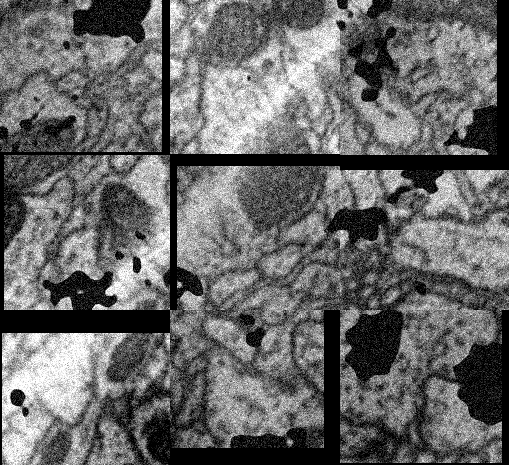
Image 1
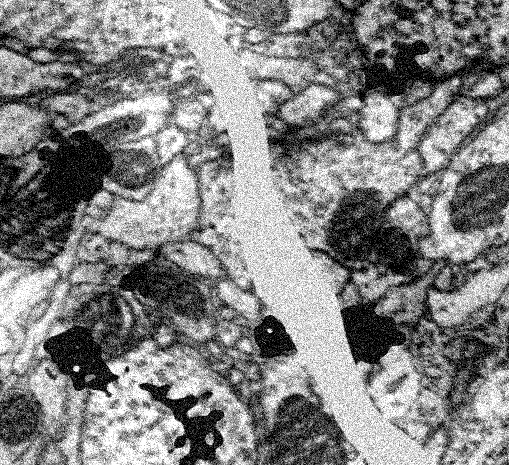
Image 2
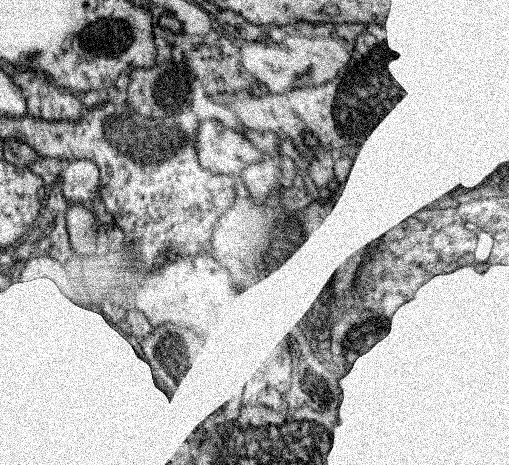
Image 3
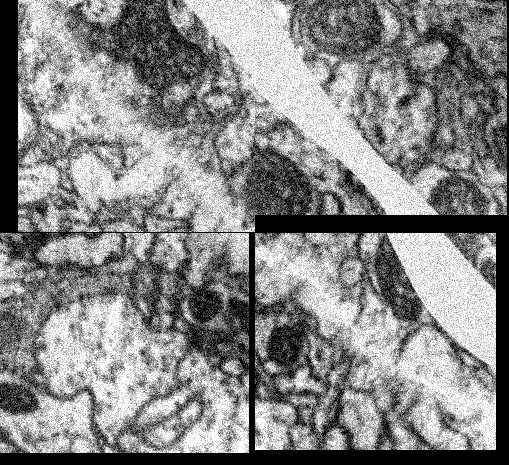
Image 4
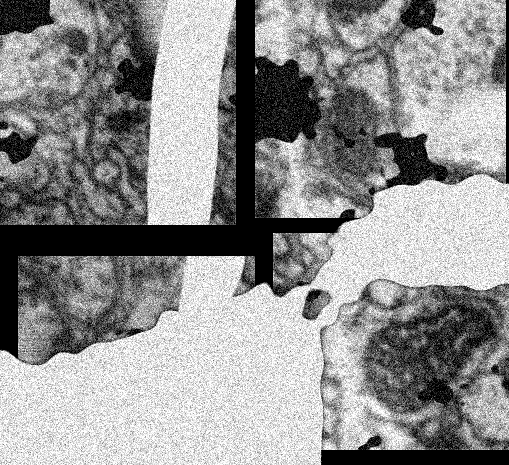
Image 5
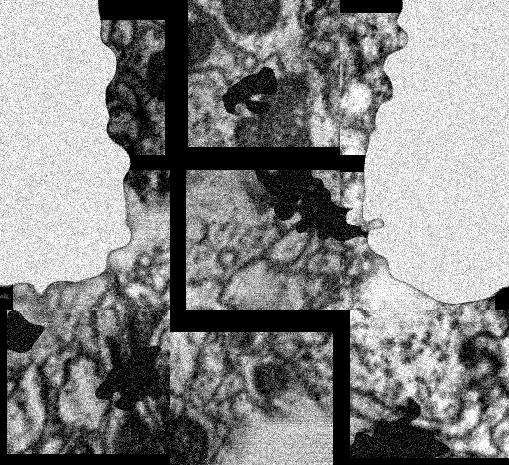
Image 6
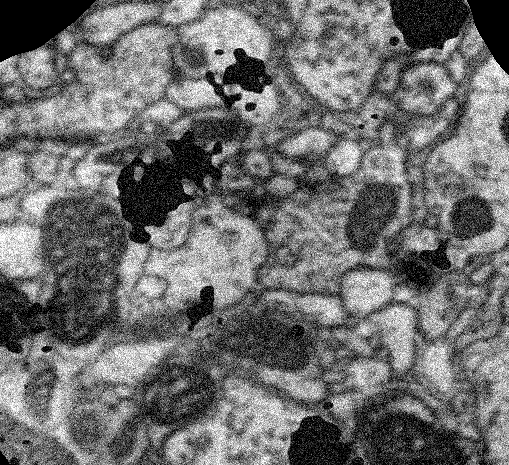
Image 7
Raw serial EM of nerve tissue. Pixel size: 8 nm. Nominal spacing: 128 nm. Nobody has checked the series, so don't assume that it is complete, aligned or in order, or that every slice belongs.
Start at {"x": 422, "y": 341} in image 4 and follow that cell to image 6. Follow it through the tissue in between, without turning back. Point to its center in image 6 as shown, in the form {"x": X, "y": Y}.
{"x": 82, "y": 401}

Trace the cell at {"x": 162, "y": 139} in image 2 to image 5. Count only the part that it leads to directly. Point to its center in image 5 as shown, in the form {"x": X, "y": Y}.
{"x": 290, "y": 269}

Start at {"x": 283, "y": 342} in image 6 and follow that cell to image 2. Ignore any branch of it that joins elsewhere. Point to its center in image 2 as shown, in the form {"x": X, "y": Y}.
{"x": 164, "y": 336}

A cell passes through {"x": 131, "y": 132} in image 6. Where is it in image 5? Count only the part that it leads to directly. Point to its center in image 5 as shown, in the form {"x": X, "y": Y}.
{"x": 105, "y": 174}

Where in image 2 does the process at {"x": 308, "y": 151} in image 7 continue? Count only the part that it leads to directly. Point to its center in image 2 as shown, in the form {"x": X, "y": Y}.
{"x": 306, "y": 106}

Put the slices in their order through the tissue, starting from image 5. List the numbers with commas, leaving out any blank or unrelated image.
5, 7, 3, 2, 6, 1, 4

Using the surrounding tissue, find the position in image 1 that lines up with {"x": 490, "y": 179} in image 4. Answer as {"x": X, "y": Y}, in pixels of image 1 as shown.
{"x": 83, "y": 177}

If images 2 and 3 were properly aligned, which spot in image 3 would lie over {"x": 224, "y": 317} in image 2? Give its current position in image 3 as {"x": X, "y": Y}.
{"x": 285, "y": 216}

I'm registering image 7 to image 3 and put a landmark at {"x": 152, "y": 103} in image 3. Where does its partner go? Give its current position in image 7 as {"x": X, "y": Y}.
{"x": 398, "y": 242}

